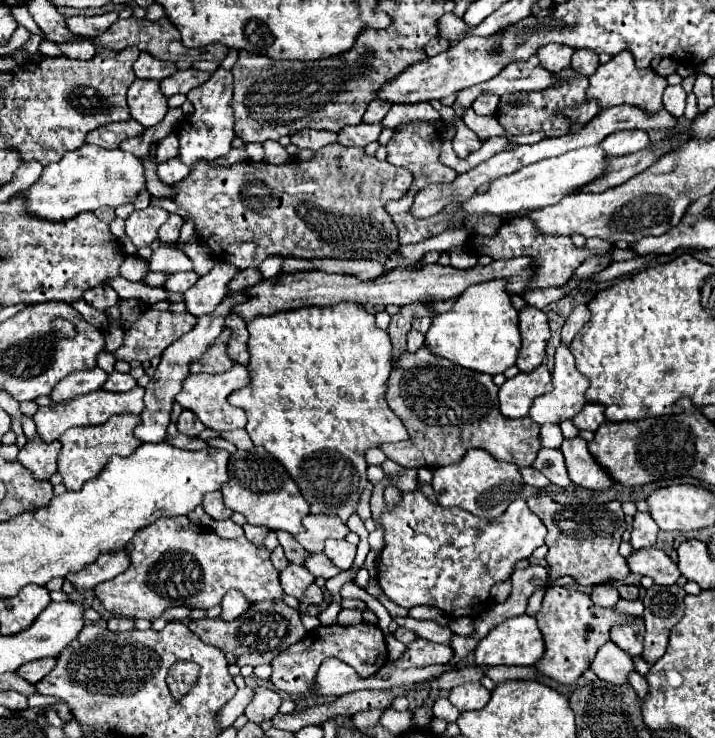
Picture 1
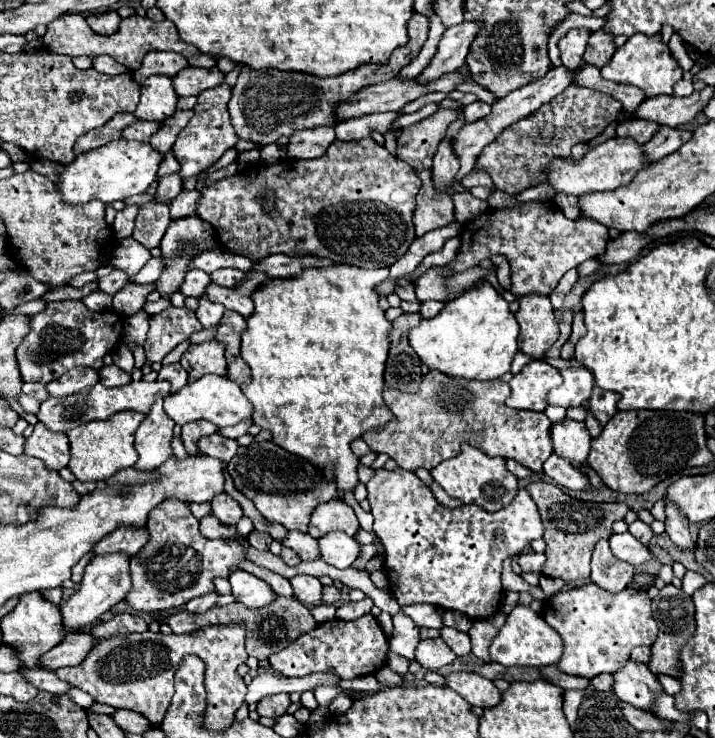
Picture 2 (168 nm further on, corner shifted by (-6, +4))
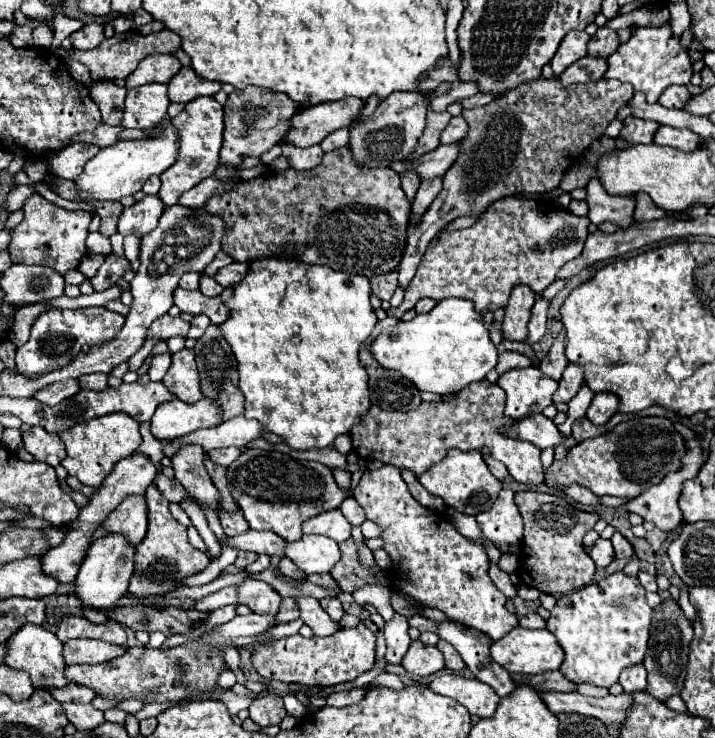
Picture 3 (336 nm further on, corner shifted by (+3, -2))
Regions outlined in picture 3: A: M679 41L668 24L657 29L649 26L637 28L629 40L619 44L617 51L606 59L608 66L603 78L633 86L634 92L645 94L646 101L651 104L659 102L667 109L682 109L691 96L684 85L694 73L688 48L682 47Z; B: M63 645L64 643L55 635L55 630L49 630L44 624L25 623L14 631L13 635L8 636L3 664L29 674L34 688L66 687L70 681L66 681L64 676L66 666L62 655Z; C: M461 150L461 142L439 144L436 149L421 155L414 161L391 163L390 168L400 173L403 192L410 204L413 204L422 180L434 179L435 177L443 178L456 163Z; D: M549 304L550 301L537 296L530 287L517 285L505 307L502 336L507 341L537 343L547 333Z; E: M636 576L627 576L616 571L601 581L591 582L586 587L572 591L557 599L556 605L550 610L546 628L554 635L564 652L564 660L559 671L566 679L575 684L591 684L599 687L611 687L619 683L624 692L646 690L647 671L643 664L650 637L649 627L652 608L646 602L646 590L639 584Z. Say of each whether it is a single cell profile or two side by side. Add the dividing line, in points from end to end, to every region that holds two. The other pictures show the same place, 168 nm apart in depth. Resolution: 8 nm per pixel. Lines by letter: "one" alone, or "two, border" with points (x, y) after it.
A: two, border (683, 86), (681, 84), (669, 84), (660, 93), (658, 101)
B: one
C: two, border (400, 174), (406, 168), (411, 167), (421, 180)
D: two, border (538, 296), (530, 311), (526, 341)
E: two, border (642, 664), (638, 662), (627, 666), (619, 674), (618, 681)

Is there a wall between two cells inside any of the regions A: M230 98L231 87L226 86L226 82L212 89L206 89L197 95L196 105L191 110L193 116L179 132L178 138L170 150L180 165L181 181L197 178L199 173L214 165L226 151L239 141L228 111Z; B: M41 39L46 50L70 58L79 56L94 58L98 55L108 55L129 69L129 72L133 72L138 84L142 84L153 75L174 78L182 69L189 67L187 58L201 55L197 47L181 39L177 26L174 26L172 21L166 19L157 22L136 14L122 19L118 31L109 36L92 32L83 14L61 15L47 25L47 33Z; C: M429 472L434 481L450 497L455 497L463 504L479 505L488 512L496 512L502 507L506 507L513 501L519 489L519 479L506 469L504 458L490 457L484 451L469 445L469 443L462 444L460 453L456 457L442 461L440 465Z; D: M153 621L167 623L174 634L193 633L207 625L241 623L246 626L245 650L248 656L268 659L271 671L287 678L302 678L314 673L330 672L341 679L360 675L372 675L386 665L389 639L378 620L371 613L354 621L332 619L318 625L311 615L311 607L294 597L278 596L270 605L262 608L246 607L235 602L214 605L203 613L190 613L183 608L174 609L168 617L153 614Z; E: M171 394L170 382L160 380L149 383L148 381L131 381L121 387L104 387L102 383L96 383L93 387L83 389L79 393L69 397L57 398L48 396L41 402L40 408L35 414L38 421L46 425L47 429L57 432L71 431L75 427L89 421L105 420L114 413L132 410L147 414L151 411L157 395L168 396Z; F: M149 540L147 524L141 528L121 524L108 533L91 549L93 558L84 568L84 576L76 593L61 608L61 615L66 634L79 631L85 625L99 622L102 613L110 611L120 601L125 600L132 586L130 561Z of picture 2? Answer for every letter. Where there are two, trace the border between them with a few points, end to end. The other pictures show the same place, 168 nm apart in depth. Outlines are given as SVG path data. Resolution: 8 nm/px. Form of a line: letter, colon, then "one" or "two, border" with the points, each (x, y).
A: one
B: two, border (186, 58), (179, 52), (172, 50), (150, 50), (142, 58), (138, 68), (132, 71)
C: one
D: two, border (316, 623), (308, 632), (303, 632), (289, 644), (267, 658)
E: one
F: two, border (93, 556), (95, 554), (115, 551), (123, 551), (131, 556)

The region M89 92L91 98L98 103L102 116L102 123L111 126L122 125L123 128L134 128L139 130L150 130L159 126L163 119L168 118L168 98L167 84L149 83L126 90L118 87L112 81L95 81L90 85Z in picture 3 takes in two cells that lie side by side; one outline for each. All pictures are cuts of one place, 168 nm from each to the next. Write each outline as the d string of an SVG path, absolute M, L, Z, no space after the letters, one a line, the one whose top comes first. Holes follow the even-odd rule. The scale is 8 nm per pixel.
M95 81L90 85L91 98L98 103L102 123L121 125L124 115L124 101L127 90L112 81Z
M149 83L127 90L124 101L123 128L150 130L168 118L167 84Z

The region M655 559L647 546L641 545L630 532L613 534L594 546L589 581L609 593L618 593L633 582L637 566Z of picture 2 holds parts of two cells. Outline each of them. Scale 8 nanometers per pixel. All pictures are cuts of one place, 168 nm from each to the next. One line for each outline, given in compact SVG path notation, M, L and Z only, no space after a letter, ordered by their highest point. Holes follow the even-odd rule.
M630 532L613 534L607 538L607 541L613 555L628 562L635 569L643 563L656 559L647 546L641 545Z
M607 538L598 540L592 552L589 581L609 593L618 593L629 587L636 574L635 567L613 555Z

